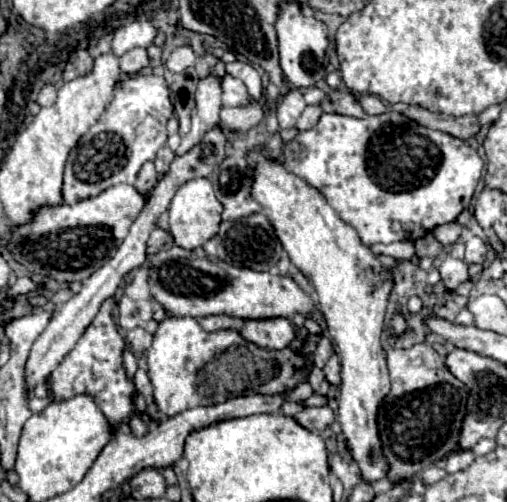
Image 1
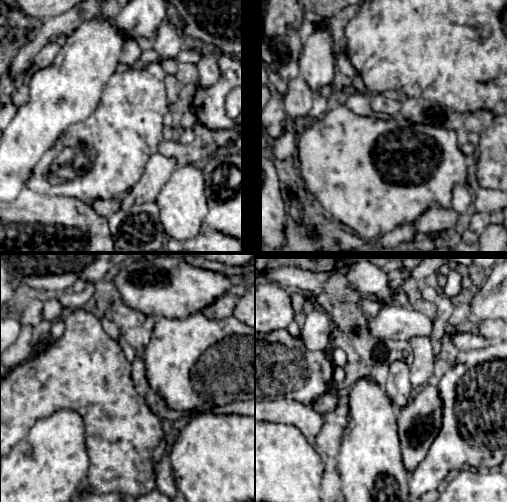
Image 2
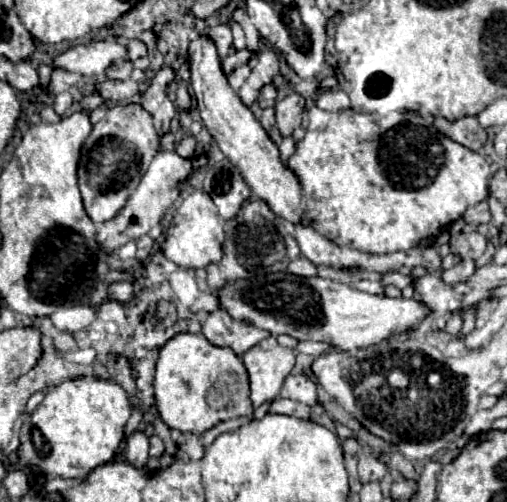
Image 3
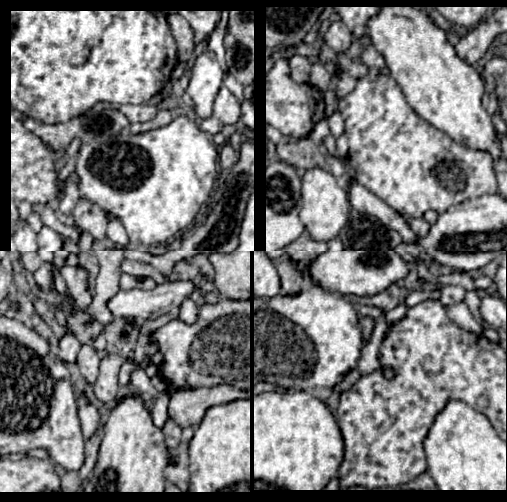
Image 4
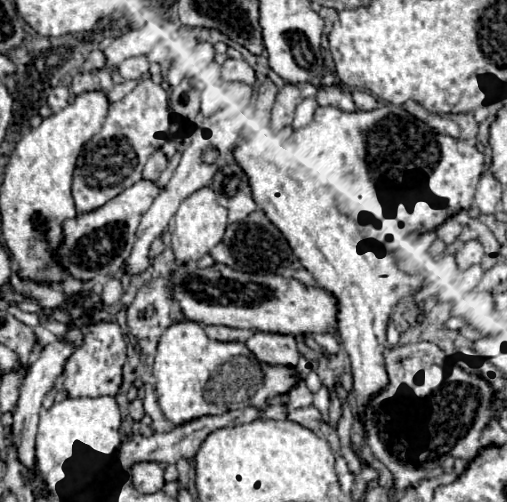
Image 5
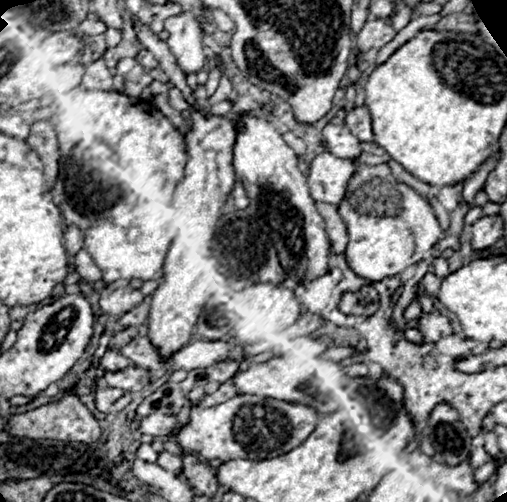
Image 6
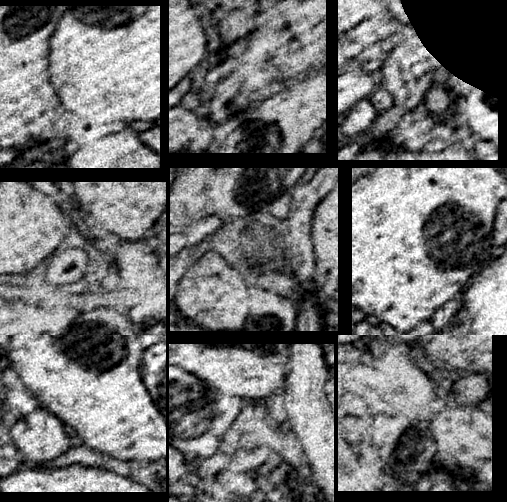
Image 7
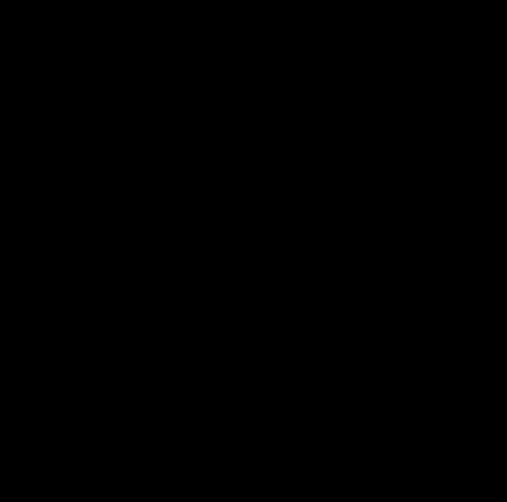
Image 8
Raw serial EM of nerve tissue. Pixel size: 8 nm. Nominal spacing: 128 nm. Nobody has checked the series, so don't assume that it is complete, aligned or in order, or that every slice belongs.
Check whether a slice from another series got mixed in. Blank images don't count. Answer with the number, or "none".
none

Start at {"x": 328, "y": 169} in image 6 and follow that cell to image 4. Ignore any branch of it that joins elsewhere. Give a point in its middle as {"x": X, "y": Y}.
{"x": 243, "y": 276}

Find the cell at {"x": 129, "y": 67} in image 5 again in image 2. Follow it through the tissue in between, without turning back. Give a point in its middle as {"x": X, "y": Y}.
{"x": 131, "y": 52}

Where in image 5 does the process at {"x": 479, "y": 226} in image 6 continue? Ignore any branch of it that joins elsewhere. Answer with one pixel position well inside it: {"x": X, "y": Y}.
{"x": 148, "y": 477}

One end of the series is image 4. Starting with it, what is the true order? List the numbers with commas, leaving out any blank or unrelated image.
4, 2, 1, 5, 6, 3, 7

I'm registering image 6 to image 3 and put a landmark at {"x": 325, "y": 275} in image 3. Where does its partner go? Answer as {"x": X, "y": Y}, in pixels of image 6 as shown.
{"x": 231, "y": 173}

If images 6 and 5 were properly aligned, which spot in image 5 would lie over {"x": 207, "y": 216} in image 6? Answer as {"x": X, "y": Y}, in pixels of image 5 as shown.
{"x": 306, "y": 237}

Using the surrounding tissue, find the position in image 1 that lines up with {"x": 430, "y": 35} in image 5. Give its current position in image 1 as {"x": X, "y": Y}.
{"x": 434, "y": 39}

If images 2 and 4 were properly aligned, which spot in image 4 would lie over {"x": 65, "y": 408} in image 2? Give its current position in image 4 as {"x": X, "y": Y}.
{"x": 440, "y": 392}

